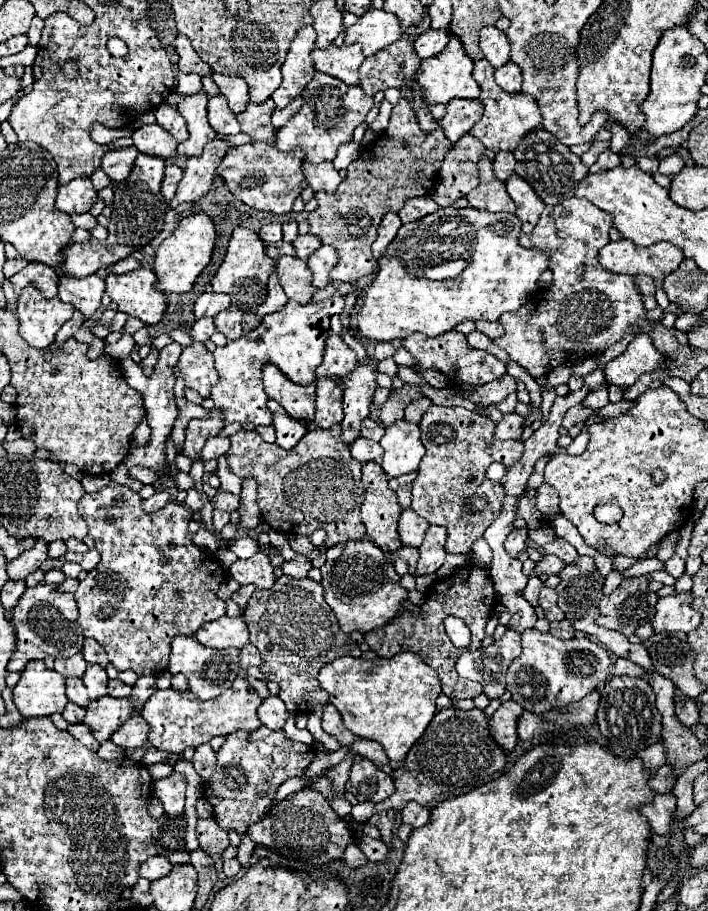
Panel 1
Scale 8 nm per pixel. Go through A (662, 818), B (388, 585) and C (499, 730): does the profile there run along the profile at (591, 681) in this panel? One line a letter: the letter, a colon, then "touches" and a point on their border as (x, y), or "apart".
A: apart
B: apart
C: touches (518, 703)

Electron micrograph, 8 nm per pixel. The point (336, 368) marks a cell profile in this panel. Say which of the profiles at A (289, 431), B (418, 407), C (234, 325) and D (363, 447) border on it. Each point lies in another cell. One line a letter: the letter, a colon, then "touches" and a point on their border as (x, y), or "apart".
A: apart
B: apart
C: apart
D: apart

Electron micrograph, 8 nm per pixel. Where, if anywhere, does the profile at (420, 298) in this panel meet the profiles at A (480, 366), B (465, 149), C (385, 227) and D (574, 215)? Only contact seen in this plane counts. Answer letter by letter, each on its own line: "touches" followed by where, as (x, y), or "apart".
A: touches (428, 335)
B: touches (445, 207)
C: touches (391, 241)
D: touches (535, 247)

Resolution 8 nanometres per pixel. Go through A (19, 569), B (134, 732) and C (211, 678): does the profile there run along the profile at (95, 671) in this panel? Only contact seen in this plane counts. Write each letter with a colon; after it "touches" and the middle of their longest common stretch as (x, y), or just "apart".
A: apart
B: apart
C: apart

